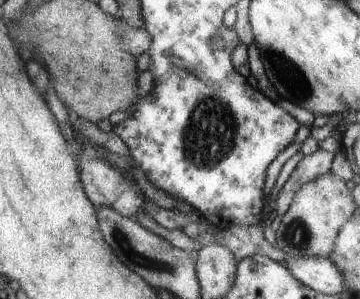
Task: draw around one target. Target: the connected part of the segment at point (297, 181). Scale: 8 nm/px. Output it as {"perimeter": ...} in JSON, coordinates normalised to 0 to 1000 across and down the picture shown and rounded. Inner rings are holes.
{"perimeter":[[[886,498],[875,515],[861,522],[847,518],[817,562],[817,575],[806,582],[806,595],[794,602],[789,629],[778,635],[769,659],[772,719],[789,722],[794,702],[803,702],[803,686],[811,679],[811,662],[828,645],[828,635],[856,609],[867,609],[872,595],[919,575],[931,515]]]}

